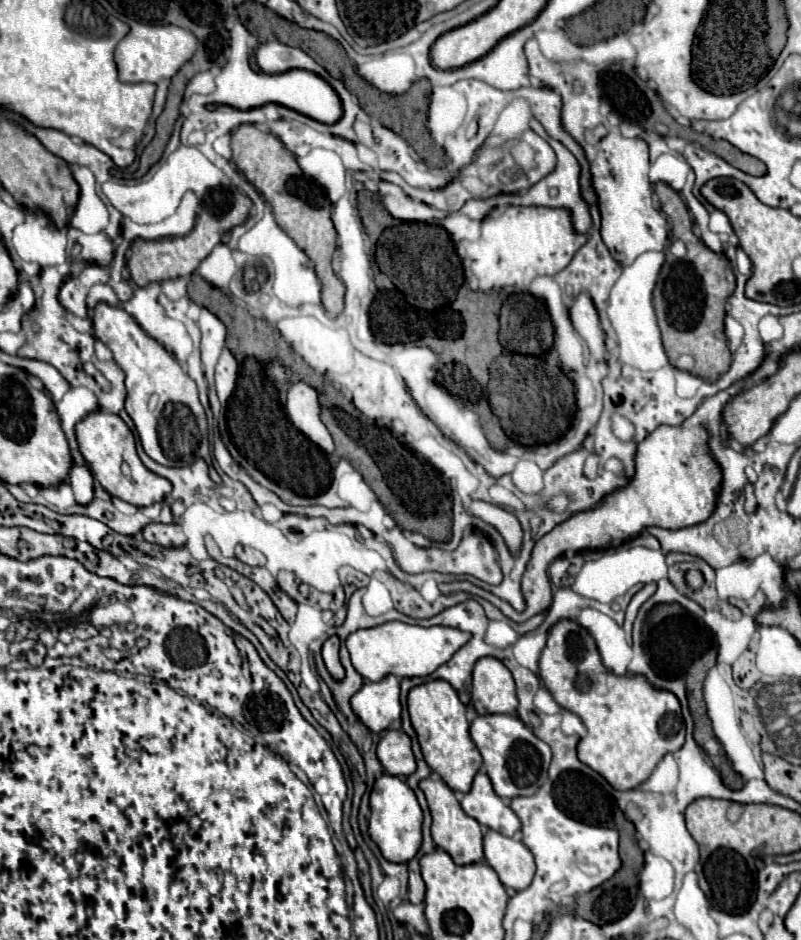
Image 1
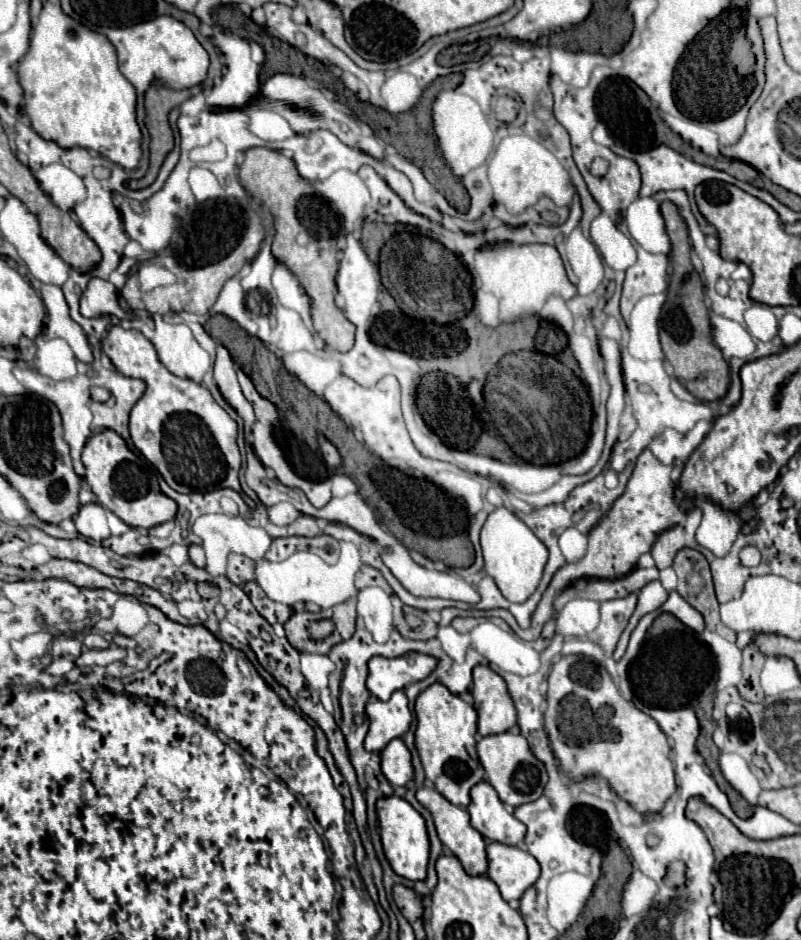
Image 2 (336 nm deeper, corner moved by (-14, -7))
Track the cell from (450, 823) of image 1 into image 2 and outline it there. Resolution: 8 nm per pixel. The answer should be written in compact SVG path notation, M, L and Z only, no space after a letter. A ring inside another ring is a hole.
M422 787L416 791L416 799L432 813L432 819L434 819L434 825L436 825L436 831L438 831L438 837L440 841L460 859L464 871L468 875L484 875L486 869L488 869L488 859L486 859L486 841L484 837L470 825L470 817L468 817L468 811L464 807L458 807L458 805L452 805L448 799L444 799L436 789L428 789L428 787Z

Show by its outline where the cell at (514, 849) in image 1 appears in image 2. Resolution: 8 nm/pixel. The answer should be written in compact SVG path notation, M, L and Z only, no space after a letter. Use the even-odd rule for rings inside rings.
M490 841L486 845L488 877L498 885L504 901L520 899L540 877L538 861L520 847Z

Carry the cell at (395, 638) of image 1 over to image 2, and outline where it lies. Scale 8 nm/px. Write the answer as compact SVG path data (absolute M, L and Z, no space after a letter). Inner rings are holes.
M408 653L404 657L372 657L368 663L368 691L380 701L388 701L398 689L416 683L436 667L436 659L422 653Z

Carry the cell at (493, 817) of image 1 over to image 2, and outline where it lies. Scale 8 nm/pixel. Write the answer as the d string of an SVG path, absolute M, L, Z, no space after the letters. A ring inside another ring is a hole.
M480 781L470 789L468 813L472 827L488 841L518 845L526 835L526 827L504 809L498 793L486 781Z

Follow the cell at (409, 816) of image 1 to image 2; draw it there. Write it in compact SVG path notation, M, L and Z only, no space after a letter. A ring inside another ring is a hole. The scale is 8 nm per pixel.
M396 795L378 799L376 811L378 811L378 827L380 827L384 855L386 855L388 863L392 865L394 873L404 879L410 879L410 881L424 881L430 841L428 841L426 823L424 823L422 815L406 799L396 797Z

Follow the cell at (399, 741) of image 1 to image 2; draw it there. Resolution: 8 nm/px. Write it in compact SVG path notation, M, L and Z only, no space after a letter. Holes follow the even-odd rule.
M392 739L380 753L380 759L382 773L390 781L390 785L406 785L414 777L410 751L406 749L402 739Z

